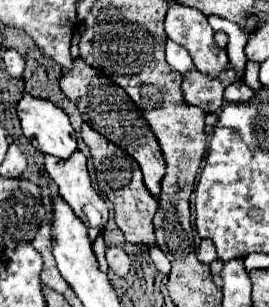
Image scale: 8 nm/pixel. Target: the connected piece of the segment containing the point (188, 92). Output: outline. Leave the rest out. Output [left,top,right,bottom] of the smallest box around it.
[183,65,237,113]

